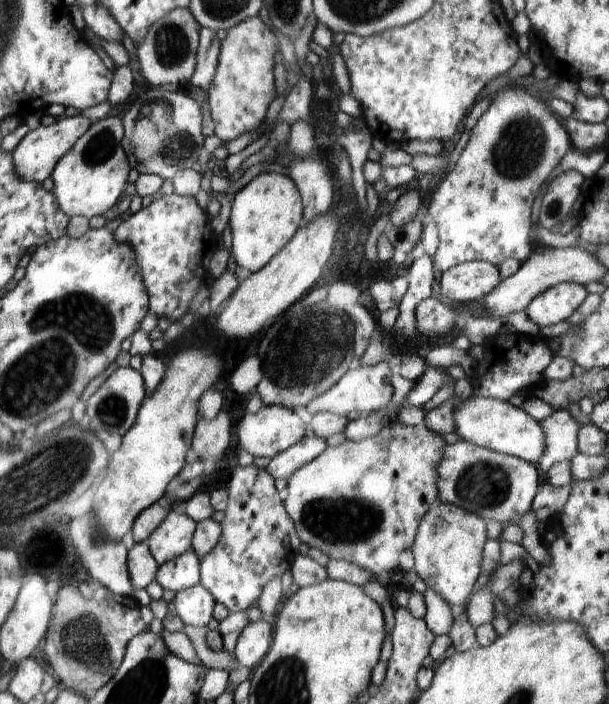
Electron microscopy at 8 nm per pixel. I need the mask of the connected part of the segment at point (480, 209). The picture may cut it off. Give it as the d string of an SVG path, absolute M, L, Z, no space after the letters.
M519 86L500 89L492 97L488 109L472 128L458 164L446 176L446 180L436 186L428 206L428 214L436 222L439 232L439 245L431 257L433 266L442 273L466 261L486 261L497 267L507 259L526 262L533 253L530 242L532 202L548 174L570 150L568 130L562 128L546 100L535 97L531 91Z

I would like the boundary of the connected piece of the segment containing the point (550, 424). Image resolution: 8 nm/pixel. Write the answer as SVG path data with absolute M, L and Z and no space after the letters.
M566 409L551 410L540 421L546 435L546 452L538 466L542 473L557 462L569 461L578 448L578 434L582 425Z

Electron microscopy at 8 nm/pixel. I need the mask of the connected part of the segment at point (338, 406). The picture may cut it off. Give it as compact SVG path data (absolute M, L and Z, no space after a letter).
M380 362L372 366L353 363L350 369L339 378L338 384L332 386L327 393L321 394L305 407L310 414L329 412L345 417L350 412L360 412L361 415L369 415L386 409L393 393L390 379L394 368L388 362Z

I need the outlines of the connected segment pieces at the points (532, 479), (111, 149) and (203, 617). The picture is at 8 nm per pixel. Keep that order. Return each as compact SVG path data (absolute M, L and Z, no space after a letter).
M459 438L453 444L446 444L444 458L438 466L438 490L442 503L461 506L483 519L495 520L506 526L514 516L522 516L530 510L532 500L538 494L538 470L535 464L528 464L523 458L476 446L473 442Z
M104 117L98 122L92 123L91 128L80 137L80 146L60 162L56 167L56 174L51 174L54 182L53 193L59 206L66 214L72 216L92 216L108 212L118 198L125 192L128 182L130 157L122 150L122 122L118 117Z
M200 583L192 588L178 591L173 602L178 616L185 625L206 628L213 618L213 610L217 605L212 593Z

